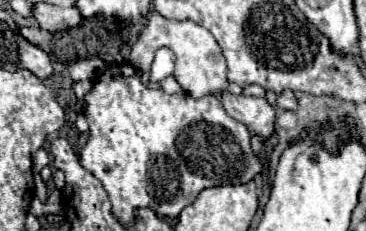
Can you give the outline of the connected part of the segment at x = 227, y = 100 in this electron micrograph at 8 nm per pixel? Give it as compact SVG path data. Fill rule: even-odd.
M222 92L222 104L224 110L244 122L250 132L256 132L264 138L268 138L274 132L274 120L276 120L276 108L268 104L266 98L256 98L256 96L236 96L230 92Z

